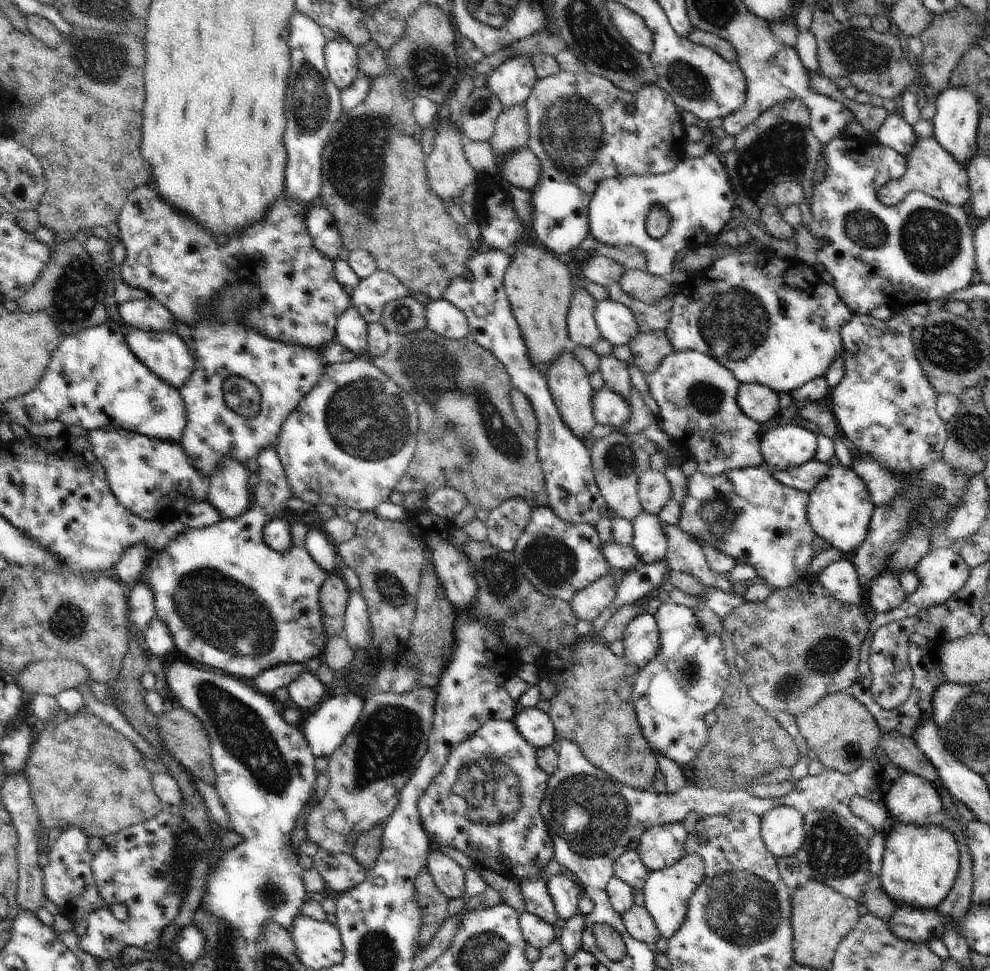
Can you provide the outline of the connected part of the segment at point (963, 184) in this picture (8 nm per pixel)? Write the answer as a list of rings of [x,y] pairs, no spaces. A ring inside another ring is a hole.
[[[933,136],[916,140],[913,150],[904,156],[907,163],[904,175],[898,179],[891,179],[878,190],[877,198],[880,203],[885,206],[897,206],[909,193],[921,192],[941,202],[966,208],[971,198],[966,167],[960,165],[954,156],[944,150]]]

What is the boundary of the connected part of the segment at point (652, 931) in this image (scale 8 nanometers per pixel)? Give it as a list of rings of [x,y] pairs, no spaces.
[[[633,906],[621,915],[626,931],[635,940],[648,943],[650,946],[659,940],[660,934],[652,916],[644,906]]]

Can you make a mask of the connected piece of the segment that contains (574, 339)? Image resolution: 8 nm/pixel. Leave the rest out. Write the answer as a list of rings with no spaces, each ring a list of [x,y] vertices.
[[[576,288],[567,315],[571,346],[593,349],[601,340],[602,336],[593,316],[596,304],[596,300],[585,289]]]

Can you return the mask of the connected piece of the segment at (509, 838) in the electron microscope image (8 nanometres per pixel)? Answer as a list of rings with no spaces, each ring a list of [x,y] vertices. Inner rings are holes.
[[[490,720],[448,756],[441,774],[432,780],[424,795],[418,800],[417,810],[424,831],[434,847],[451,846],[463,852],[483,868],[492,870],[504,878],[516,880],[523,893],[526,911],[556,927],[559,915],[556,913],[546,884],[540,878],[544,867],[553,859],[553,841],[548,833],[548,826],[545,826],[544,820],[540,816],[540,806],[547,790],[549,777],[538,766],[536,752],[537,749],[518,733],[513,721]],[[474,786],[482,786],[482,796],[478,796],[478,790],[474,792]],[[468,794],[476,796],[472,800],[476,800],[474,804],[478,804],[478,806],[472,806],[472,802],[468,800],[470,798]]]

